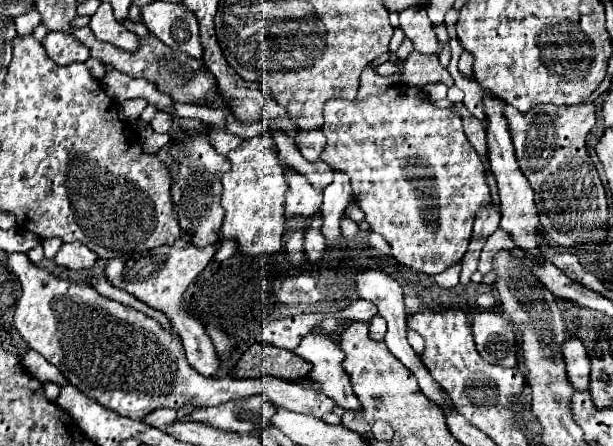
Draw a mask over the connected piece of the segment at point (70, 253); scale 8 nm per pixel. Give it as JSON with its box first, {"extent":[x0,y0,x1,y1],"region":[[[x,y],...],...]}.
{"extent":[54,241,98,271],"region":[[[72,241],[72,243],[64,243],[60,247],[60,251],[56,253],[54,261],[60,267],[72,269],[72,271],[80,271],[80,269],[92,269],[96,263],[98,255],[94,251],[90,251],[84,243],[80,241]]]}

